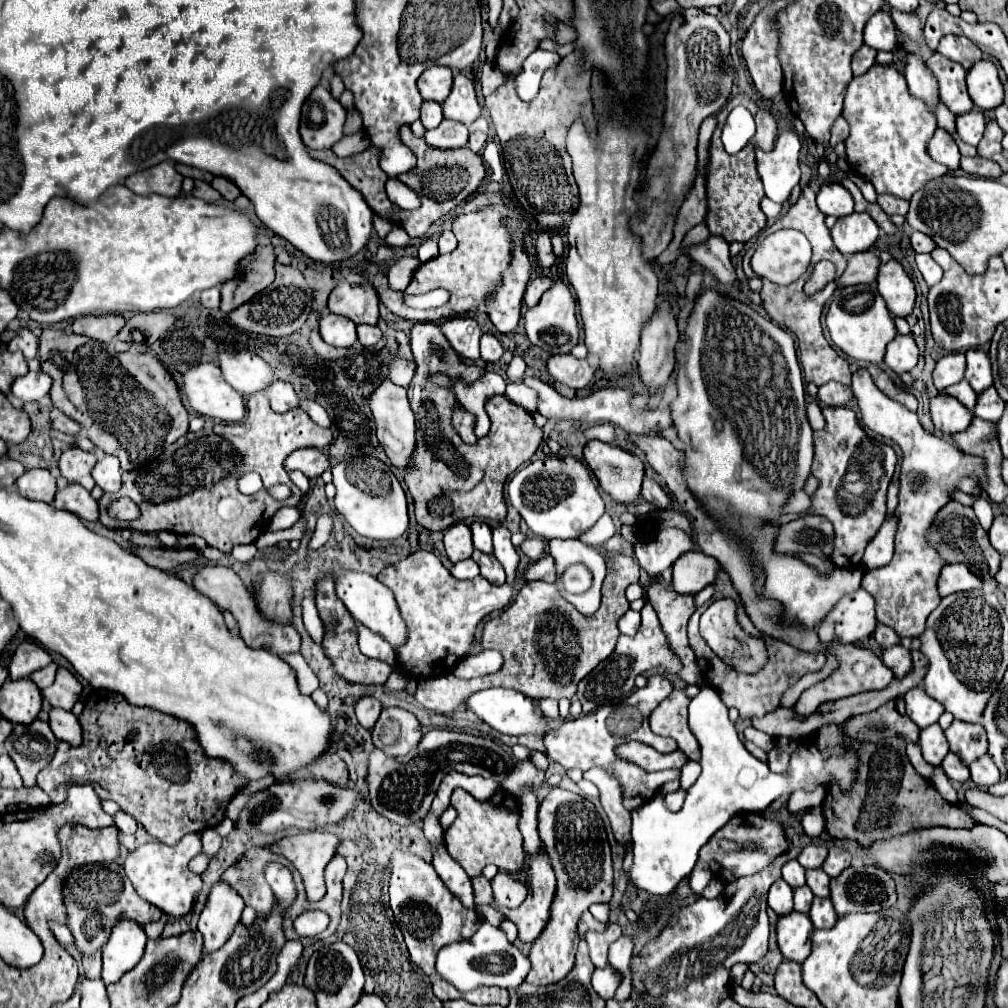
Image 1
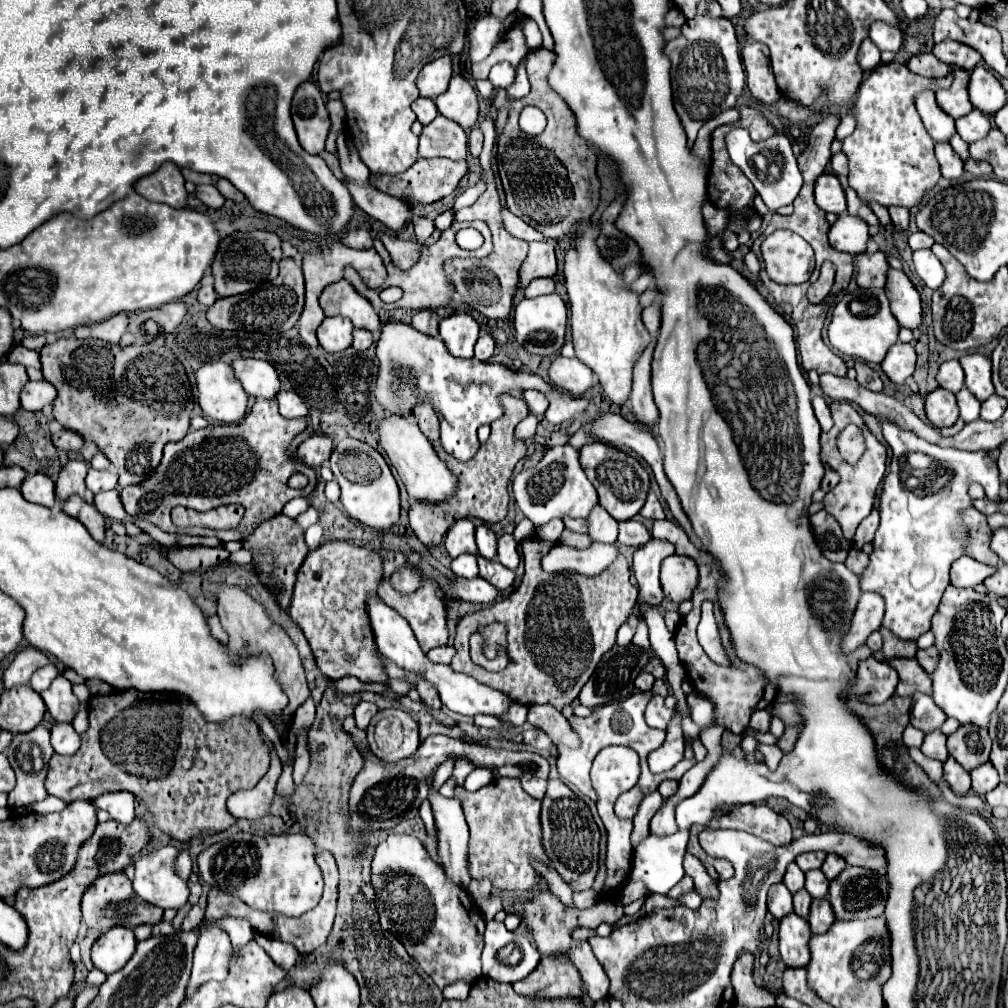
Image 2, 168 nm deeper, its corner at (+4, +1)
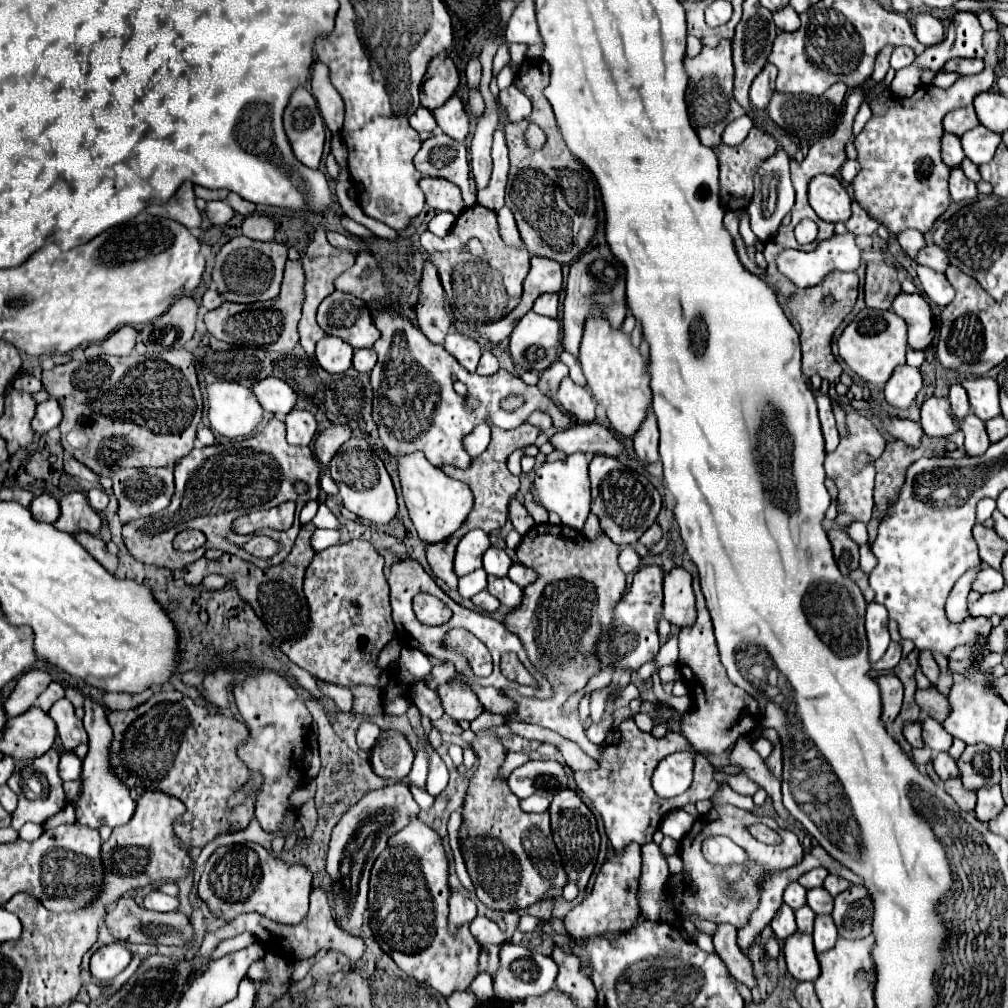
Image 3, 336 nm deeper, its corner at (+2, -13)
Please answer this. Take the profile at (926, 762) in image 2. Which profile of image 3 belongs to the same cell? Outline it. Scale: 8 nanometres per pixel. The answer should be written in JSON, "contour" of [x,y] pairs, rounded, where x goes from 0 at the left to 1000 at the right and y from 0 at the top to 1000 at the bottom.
{"contour":[[[917,740],[916,742],[906,742],[905,752],[911,760],[918,760],[925,752],[925,744]]]}

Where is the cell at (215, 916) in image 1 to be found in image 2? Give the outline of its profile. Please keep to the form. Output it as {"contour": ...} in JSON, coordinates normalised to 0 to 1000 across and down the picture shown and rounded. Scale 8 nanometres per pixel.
{"contour":[[[206,917],[196,925],[196,938],[192,942],[192,958],[187,974],[185,990],[206,972],[220,974],[226,968],[226,954],[230,950],[230,937],[226,927],[214,919]]]}

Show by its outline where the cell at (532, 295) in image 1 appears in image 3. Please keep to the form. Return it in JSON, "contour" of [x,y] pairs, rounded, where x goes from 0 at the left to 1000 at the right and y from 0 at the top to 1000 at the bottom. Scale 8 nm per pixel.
{"contour":[[[538,292],[528,306],[532,312],[544,313],[544,315],[552,315],[554,312],[554,292]]]}

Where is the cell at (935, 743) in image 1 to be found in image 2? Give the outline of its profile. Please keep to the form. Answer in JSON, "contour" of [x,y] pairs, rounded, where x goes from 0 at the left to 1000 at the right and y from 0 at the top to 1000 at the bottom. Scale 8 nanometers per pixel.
{"contour":[[[927,724],[923,728],[919,728],[917,738],[915,738],[915,746],[923,752],[929,752],[933,756],[937,756],[940,752],[940,744],[938,744],[938,730],[933,724]]]}

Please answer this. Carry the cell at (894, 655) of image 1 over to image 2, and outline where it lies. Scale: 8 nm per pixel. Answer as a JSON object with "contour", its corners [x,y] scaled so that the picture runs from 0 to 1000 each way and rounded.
{"contour":[[[889,653],[883,657],[885,663],[889,663],[893,677],[889,683],[889,690],[903,690],[907,687],[925,688],[925,675],[923,669],[907,655],[907,653]]]}

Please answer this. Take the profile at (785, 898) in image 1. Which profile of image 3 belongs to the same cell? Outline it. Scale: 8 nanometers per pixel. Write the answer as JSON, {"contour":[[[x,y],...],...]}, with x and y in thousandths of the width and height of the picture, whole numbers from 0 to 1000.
{"contour":[[[776,897],[776,899],[772,901],[772,905],[768,907],[768,911],[766,911],[764,919],[766,919],[766,923],[768,923],[770,931],[774,931],[774,933],[782,931],[784,927],[788,927],[788,925],[790,925],[788,903],[786,903],[782,897]]]}

